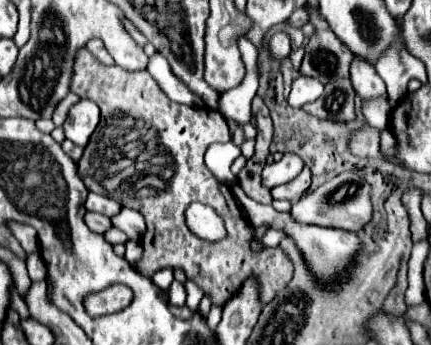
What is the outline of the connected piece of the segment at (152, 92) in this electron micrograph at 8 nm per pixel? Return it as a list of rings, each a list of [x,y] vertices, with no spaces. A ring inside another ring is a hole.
[[[87,48],[77,52],[71,90],[79,98],[97,102],[101,108],[101,124],[91,134],[77,162],[81,180],[91,192],[109,196],[121,206],[141,212],[147,222],[147,232],[141,238],[143,256],[135,264],[139,274],[151,278],[161,268],[181,268],[187,280],[195,282],[219,308],[249,278],[259,282],[263,304],[271,302],[289,284],[295,270],[293,262],[279,246],[261,252],[251,250],[249,240],[255,234],[251,224],[245,220],[231,192],[225,188],[223,194],[223,184],[203,162],[209,144],[231,140],[227,120],[217,110],[177,104],[169,100],[147,70],[129,74],[129,70],[121,70],[117,64],[103,66]],[[103,114],[111,114],[109,122],[103,120]],[[191,202],[209,204],[223,218],[227,238],[211,244],[195,236],[185,224],[185,210]]]

